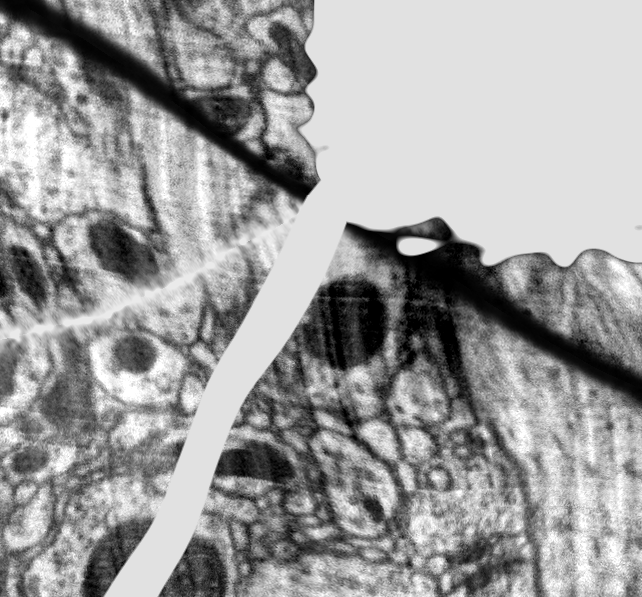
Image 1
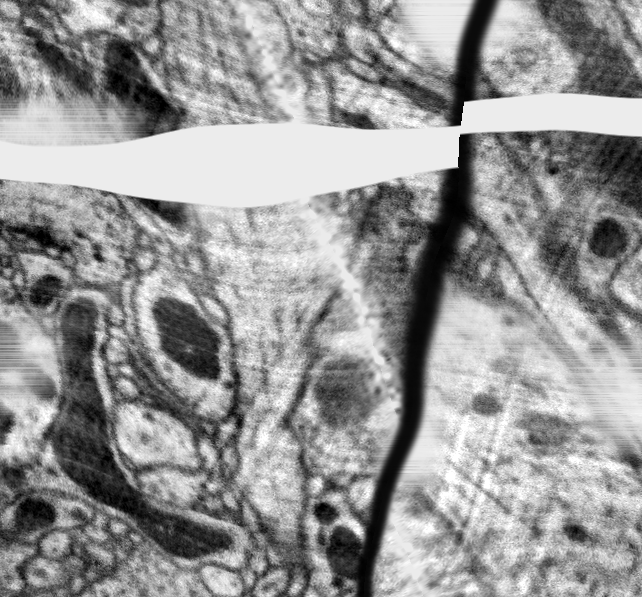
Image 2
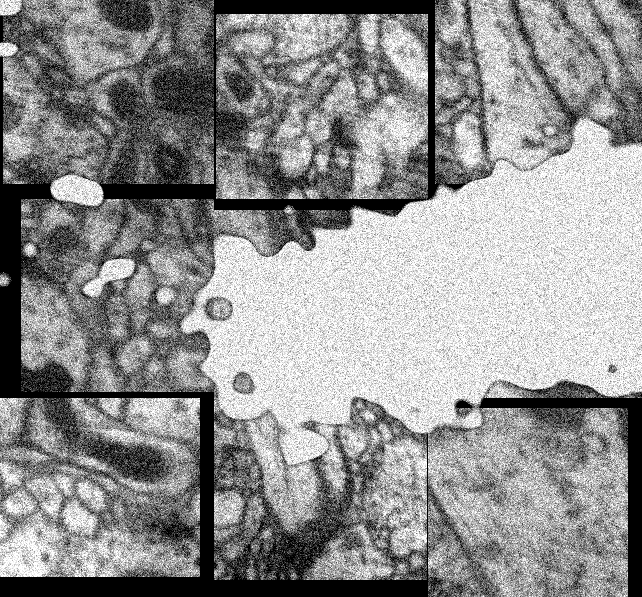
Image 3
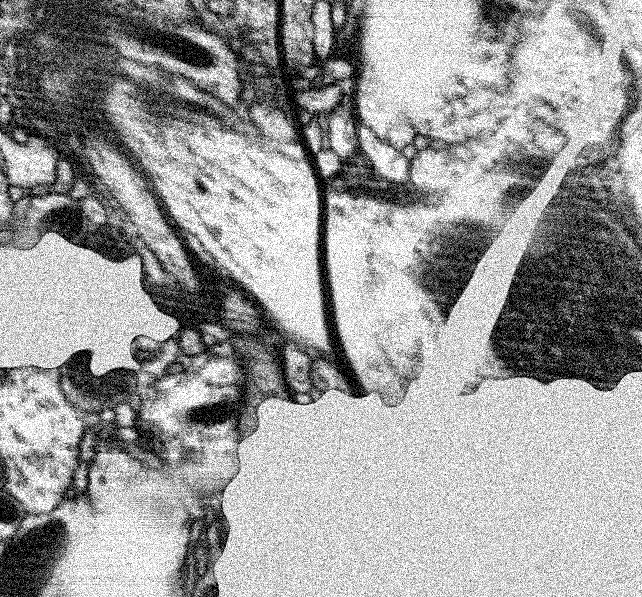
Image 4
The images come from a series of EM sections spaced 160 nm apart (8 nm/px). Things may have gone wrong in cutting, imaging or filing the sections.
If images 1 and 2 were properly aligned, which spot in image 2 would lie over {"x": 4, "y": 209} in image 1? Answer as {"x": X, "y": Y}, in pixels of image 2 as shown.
{"x": 56, "y": 260}

